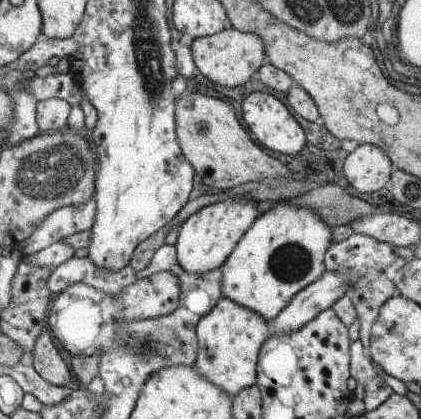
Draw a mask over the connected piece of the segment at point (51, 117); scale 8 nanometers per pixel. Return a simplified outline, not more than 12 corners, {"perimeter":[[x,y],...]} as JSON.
{"perimeter":[[60,98],[36,103],[40,132],[66,128],[71,105]]}

